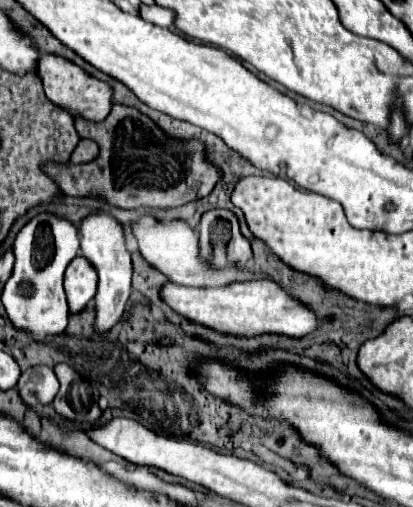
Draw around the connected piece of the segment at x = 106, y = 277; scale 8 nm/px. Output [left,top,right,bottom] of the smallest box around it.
[80,212,132,332]

